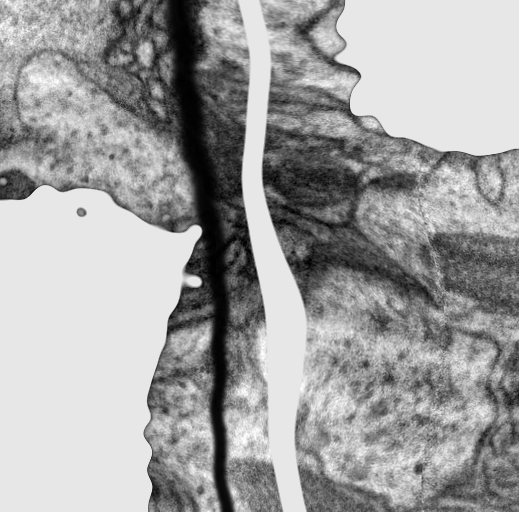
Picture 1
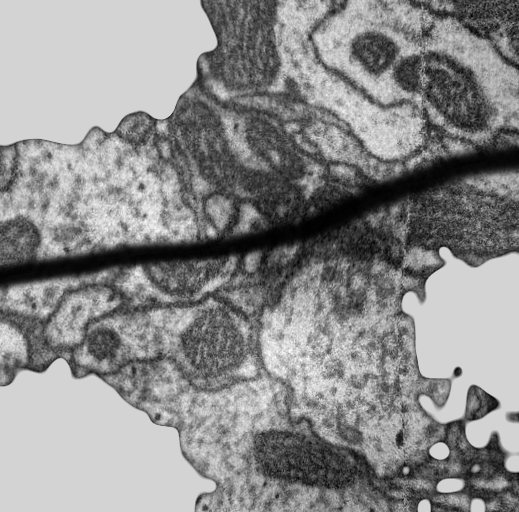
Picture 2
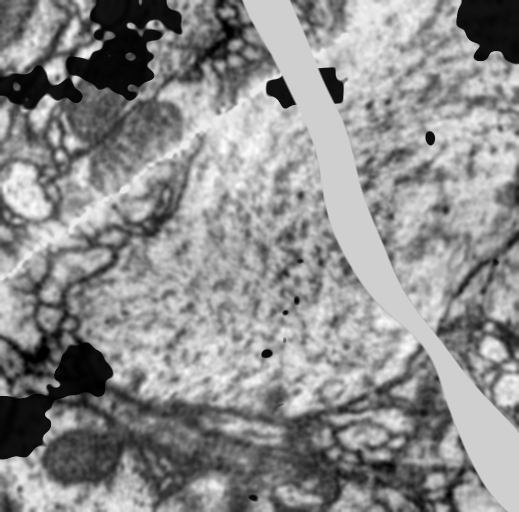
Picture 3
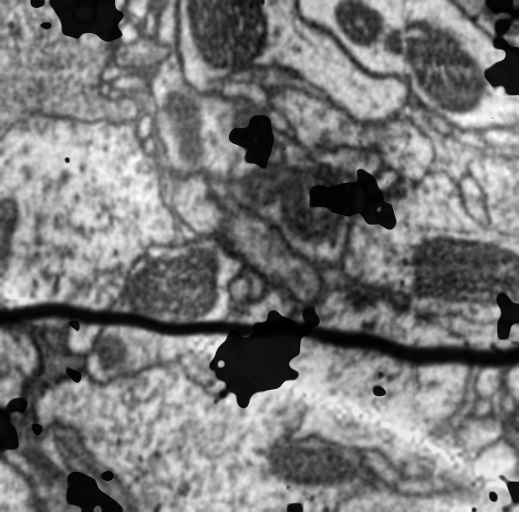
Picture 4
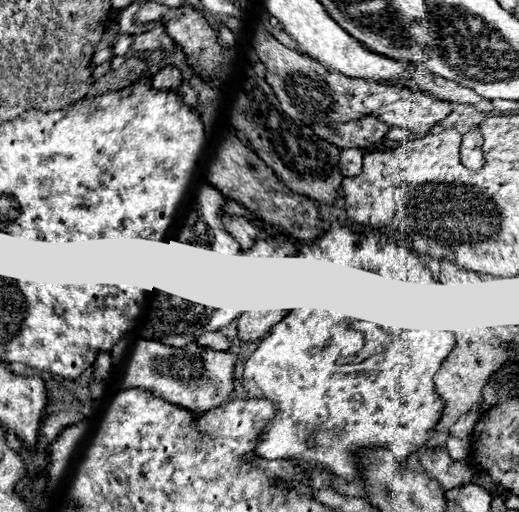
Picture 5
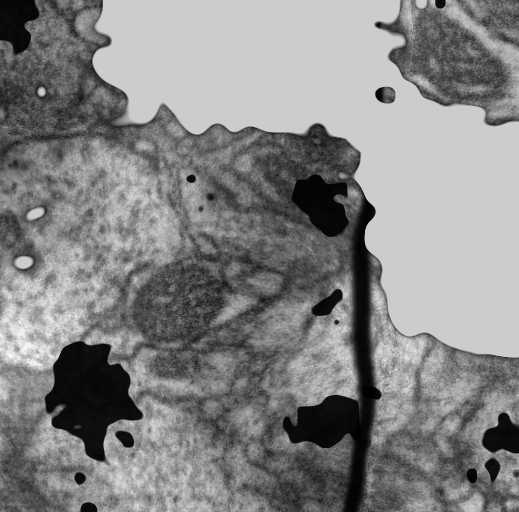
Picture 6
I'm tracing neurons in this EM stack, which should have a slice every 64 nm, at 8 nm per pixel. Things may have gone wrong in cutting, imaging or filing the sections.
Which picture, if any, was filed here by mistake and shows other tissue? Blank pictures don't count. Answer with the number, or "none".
3

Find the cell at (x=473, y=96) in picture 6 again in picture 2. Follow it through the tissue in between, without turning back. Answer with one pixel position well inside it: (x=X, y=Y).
(x=378, y=39)

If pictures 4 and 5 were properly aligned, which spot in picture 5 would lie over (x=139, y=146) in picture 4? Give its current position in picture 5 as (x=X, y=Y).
(x=166, y=90)

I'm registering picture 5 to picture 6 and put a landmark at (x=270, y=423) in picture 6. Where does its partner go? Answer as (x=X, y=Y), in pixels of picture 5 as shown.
(x=253, y=424)

